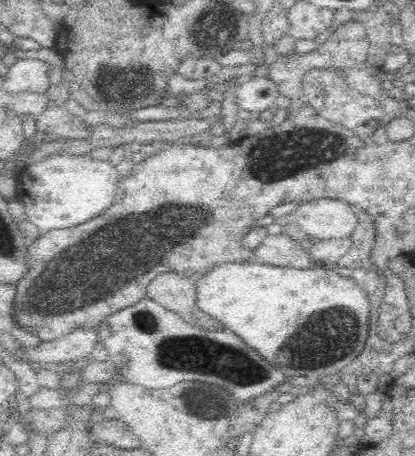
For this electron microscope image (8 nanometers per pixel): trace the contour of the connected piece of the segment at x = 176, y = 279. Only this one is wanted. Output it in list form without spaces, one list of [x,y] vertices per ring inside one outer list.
[[[166,271],[153,278],[146,285],[146,298],[150,298],[158,305],[178,313],[184,321],[196,321],[196,325],[204,325],[204,329],[216,329],[218,325],[196,309],[196,281],[182,273]]]

